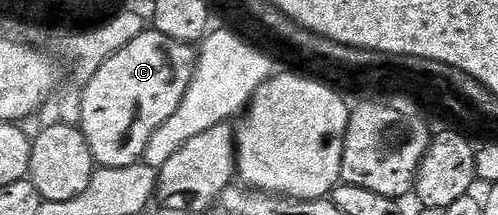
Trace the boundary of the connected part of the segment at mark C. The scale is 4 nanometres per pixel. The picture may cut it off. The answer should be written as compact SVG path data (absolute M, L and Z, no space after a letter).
M149 28L102 63L79 94L82 115L79 128L97 166L130 167L143 158L150 135L178 111L178 103L182 103L182 95L186 95L196 70L197 56L193 46Z

